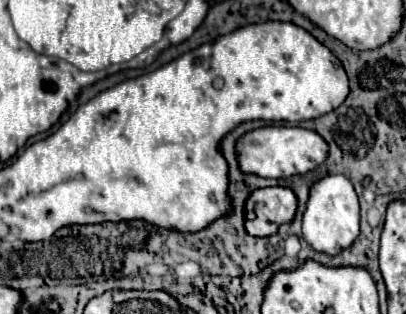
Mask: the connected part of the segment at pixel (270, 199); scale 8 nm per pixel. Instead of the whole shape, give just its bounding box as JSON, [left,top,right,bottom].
[246,187,298,237]

